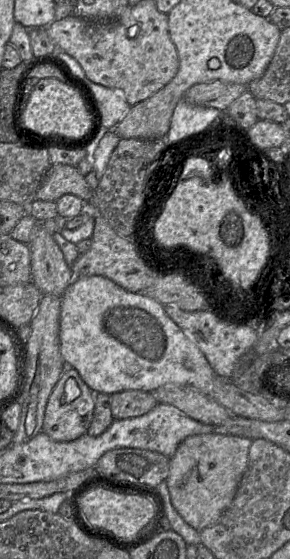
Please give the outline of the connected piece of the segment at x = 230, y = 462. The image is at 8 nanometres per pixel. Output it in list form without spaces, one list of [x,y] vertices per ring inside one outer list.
[[[233,435],[187,437],[170,459],[166,479],[173,507],[197,531],[214,525],[231,505],[249,460],[251,439]]]

